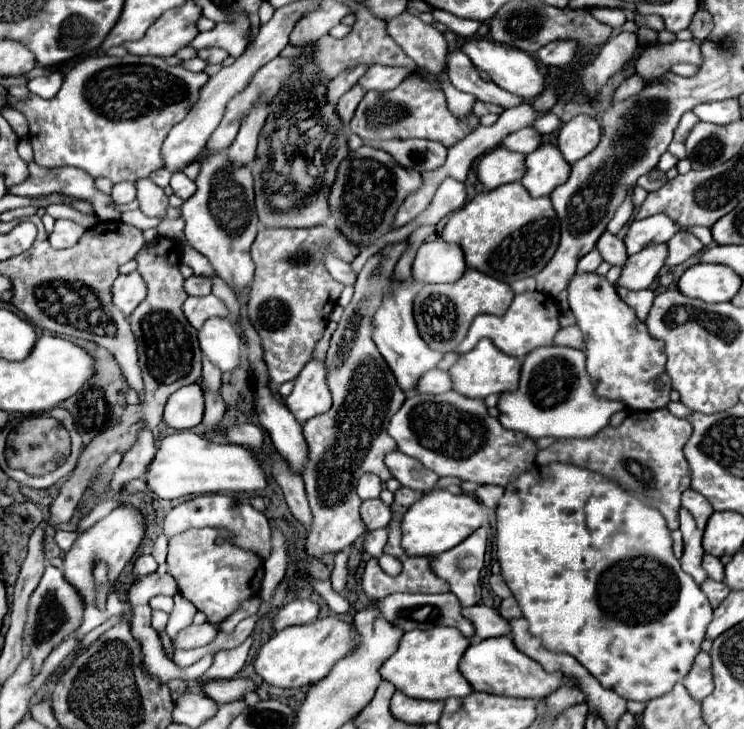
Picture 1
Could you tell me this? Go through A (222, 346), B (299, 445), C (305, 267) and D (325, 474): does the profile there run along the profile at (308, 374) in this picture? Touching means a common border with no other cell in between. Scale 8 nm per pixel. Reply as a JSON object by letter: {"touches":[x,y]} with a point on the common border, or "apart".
{"A":"apart","B":{"touches":[291,413]},"C":{"touches":[302,368]},"D":{"touches":[329,392]}}

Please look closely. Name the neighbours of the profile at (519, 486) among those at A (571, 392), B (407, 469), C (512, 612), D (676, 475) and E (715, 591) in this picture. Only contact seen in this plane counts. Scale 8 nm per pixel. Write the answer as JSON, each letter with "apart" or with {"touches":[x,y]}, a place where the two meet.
{"A":"apart","B":"apart","C":{"touches":[518,604]},"D":{"touches":[612,481]},"E":{"touches":[706,597]}}

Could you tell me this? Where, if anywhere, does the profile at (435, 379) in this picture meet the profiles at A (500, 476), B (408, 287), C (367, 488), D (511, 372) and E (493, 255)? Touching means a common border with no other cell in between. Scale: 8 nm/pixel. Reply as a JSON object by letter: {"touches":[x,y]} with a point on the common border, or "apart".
{"A":{"touches":[434,394]},"B":{"touches":[422,376]},"C":"apart","D":{"touches":[452,379]},"E":"apart"}

